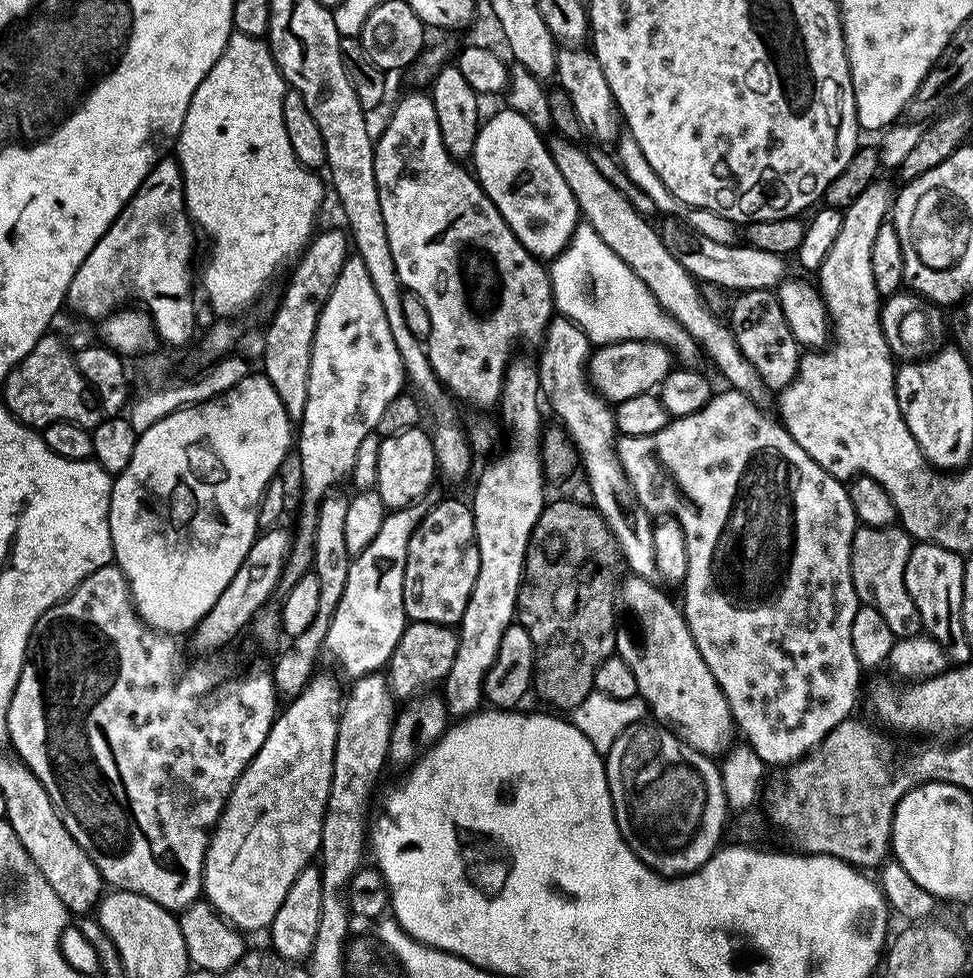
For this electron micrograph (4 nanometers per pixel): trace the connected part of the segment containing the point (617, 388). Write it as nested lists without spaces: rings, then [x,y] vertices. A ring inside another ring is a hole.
[[[619,340],[613,344],[601,344],[588,357],[588,379],[592,387],[615,406],[643,392],[659,389],[674,367],[674,356],[662,344],[653,340]]]

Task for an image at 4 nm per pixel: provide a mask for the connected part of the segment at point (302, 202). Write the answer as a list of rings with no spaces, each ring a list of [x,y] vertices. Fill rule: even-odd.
[[[233,31],[232,37],[226,42],[218,62],[202,78],[198,90],[194,90],[194,98],[190,98],[190,106],[186,110],[186,118],[182,122],[180,137],[174,145],[174,159],[180,163],[180,173],[184,179],[184,205],[188,207],[188,217],[193,225],[208,239],[208,257],[204,260],[204,292],[208,295],[208,304],[217,312],[217,317],[232,318],[235,312],[248,308],[264,292],[264,287],[272,280],[272,275],[283,266],[287,265],[307,245],[314,229],[317,227],[316,215],[320,212],[320,203],[324,200],[326,184],[319,180],[317,173],[311,168],[302,166],[298,158],[294,158],[294,149],[290,146],[290,137],[286,135],[286,122],[282,122],[282,102],[286,85],[284,76],[272,57],[263,39],[247,36],[238,31]]]

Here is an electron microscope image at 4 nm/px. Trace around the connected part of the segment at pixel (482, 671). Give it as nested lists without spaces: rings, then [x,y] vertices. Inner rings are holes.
[[[519,356],[508,361],[498,401],[500,416],[504,419],[505,426],[512,431],[512,438],[508,442],[508,449],[501,456],[493,455],[491,457],[493,460],[481,470],[480,477],[476,480],[476,489],[472,492],[472,500],[470,499],[474,534],[478,542],[478,578],[466,602],[464,617],[460,619],[458,625],[460,641],[458,654],[454,654],[454,666],[450,666],[450,674],[446,674],[446,678],[442,681],[442,695],[448,707],[448,715],[452,718],[463,718],[481,707],[484,700],[484,679],[498,652],[498,642],[502,640],[502,634],[508,629],[508,625],[513,623],[516,615],[516,595],[520,588],[520,580],[523,578],[527,546],[546,503],[544,497],[546,468],[542,463],[542,432],[540,436],[540,404],[542,408],[540,369],[533,361],[531,364],[526,357]]]

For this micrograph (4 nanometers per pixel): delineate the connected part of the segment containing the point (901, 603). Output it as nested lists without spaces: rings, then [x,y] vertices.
[[[857,527],[852,535],[852,581],[861,605],[878,610],[897,638],[921,635],[922,625],[918,606],[906,590],[906,562],[910,558],[914,541],[903,528]]]

